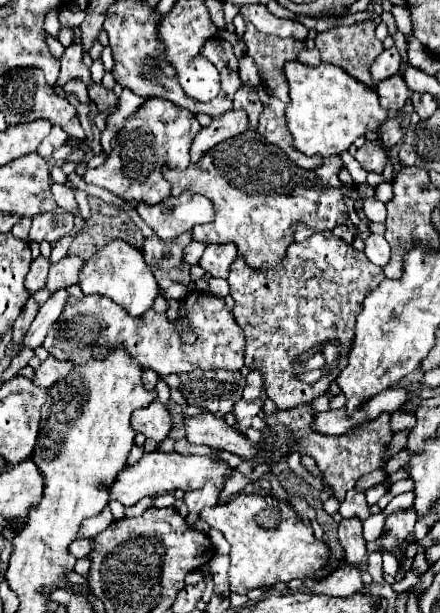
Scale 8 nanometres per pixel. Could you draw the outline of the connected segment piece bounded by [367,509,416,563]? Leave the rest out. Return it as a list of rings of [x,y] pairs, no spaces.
[[[400,509],[386,519],[386,533],[375,541],[367,543],[369,553],[378,549],[386,549],[398,557],[400,563],[406,561],[406,547],[410,545],[408,537],[414,533],[416,513],[414,509]]]

